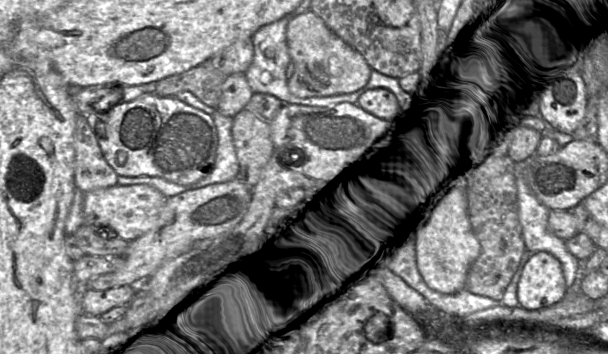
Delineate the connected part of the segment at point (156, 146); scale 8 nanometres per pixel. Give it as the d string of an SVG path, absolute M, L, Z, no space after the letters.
M144 93L105 112L89 113L87 121L93 130L98 121L105 123L106 135L97 140L118 176L161 177L178 185L190 185L205 178L214 167L218 133L212 116L175 96Z

